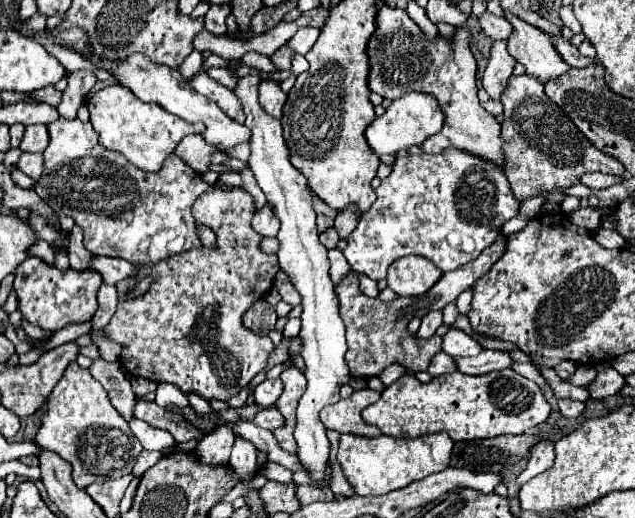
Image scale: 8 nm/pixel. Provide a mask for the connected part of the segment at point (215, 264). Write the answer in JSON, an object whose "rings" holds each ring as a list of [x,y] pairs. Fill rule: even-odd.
{"rings":[[[212,186],[194,202],[196,222],[216,230],[216,248],[210,250],[190,250],[186,254],[176,254],[168,260],[160,260],[154,266],[136,268],[136,280],[122,280],[118,288],[118,308],[104,328],[104,336],[122,346],[120,362],[130,372],[130,376],[142,376],[154,382],[170,382],[182,388],[182,392],[196,392],[206,400],[218,398],[228,400],[236,396],[258,372],[268,366],[268,358],[274,352],[274,344],[268,336],[256,336],[242,326],[242,314],[274,286],[278,272],[276,254],[264,254],[260,242],[264,240],[256,230],[252,230],[254,198],[244,188],[222,190]],[[154,278],[148,292],[136,298],[128,298],[128,292],[142,280]]]}

